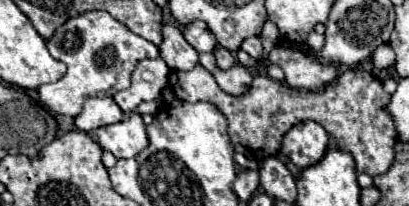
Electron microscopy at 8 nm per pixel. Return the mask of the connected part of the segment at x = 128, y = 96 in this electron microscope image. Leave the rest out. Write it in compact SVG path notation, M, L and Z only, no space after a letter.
M161 57L143 59L131 75L131 87L115 93L115 101L123 111L135 111L139 103L161 97L161 89L167 85L169 67Z

